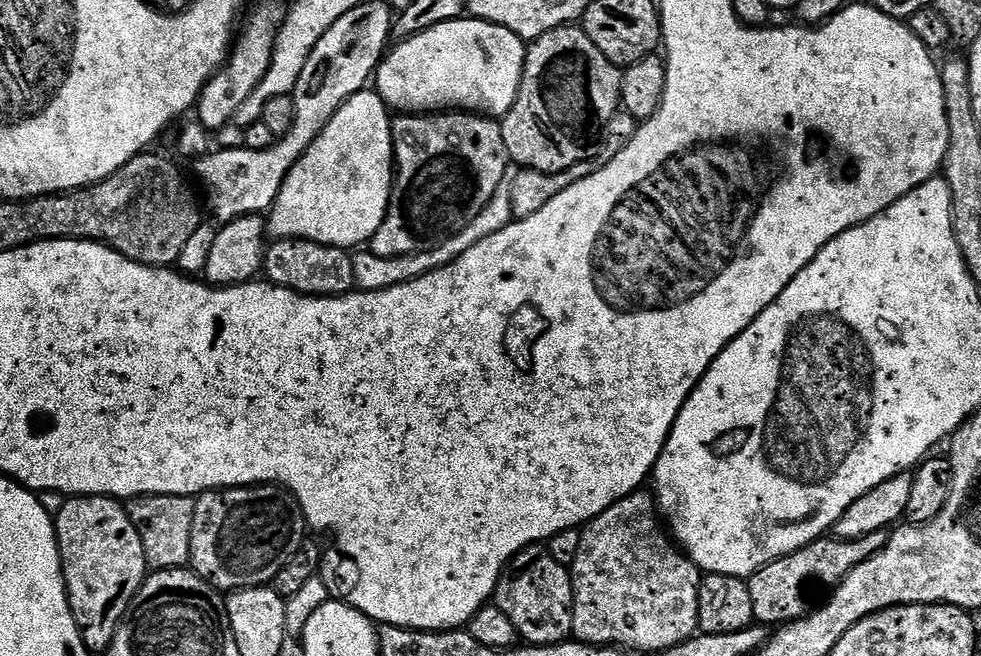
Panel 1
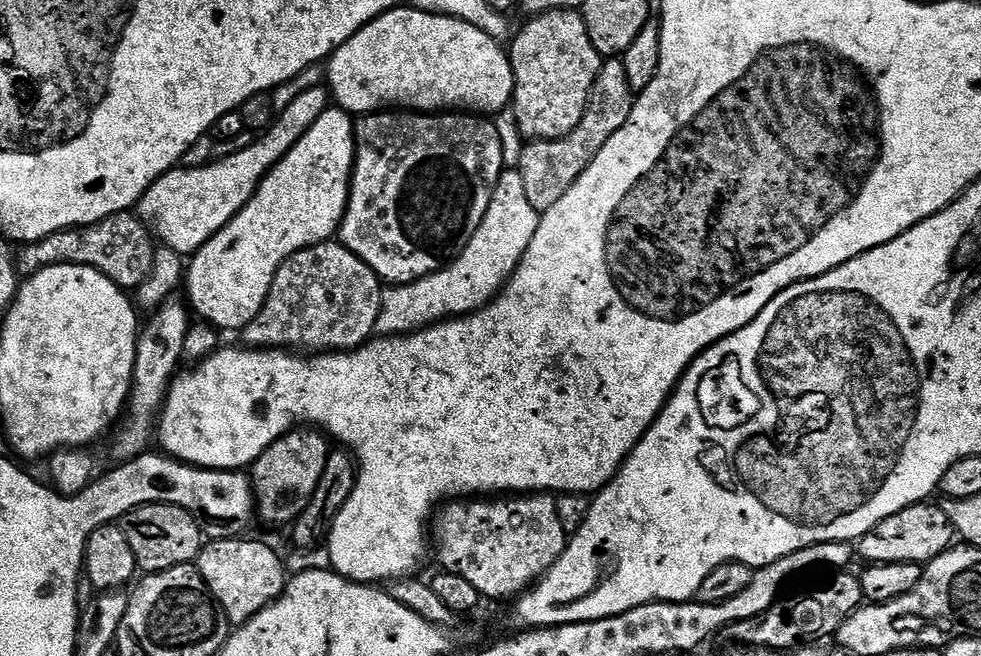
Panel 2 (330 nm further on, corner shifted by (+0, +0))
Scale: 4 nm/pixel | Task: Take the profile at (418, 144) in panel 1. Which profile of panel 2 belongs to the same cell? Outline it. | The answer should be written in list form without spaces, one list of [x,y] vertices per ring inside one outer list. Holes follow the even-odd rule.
[[[381,110],[361,115],[355,121],[354,131],[356,133],[356,163],[352,170],[352,183],[348,189],[348,208],[344,212],[344,220],[338,229],[339,243],[372,267],[381,281],[392,286],[421,280],[424,276],[434,274],[439,268],[451,264],[457,256],[462,254],[470,238],[474,238],[474,230],[478,230],[486,214],[486,206],[490,206],[492,191],[500,173],[505,171],[502,142],[498,138],[495,123],[480,114],[417,114],[412,110]]]

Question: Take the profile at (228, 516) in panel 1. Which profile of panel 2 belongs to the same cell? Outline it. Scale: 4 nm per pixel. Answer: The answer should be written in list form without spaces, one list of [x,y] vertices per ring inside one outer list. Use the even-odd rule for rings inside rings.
[[[315,426],[293,428],[270,445],[250,468],[254,512],[258,520],[264,524],[295,524],[302,510],[306,510],[314,490],[318,490],[318,482],[322,482],[329,451],[329,437]]]

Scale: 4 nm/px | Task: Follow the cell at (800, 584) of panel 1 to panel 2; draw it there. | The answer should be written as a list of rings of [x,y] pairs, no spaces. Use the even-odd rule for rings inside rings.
[[[932,502],[922,504],[912,504],[909,508],[898,510],[898,514],[890,514],[890,518],[880,520],[874,530],[870,530],[858,541],[858,556],[865,561],[865,565],[873,564],[919,564],[921,566],[928,563],[929,560],[938,558],[953,547],[954,533],[950,518],[946,518],[943,507],[932,505]]]

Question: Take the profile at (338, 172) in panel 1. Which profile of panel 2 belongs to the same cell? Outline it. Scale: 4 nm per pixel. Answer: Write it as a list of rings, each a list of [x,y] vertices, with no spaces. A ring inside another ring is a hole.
[[[330,106],[320,115],[318,122],[314,122],[306,130],[306,134],[300,141],[293,146],[287,156],[268,171],[264,181],[260,183],[260,188],[250,198],[250,202],[235,218],[230,221],[224,229],[218,234],[214,234],[214,238],[210,238],[203,244],[196,253],[191,257],[190,263],[186,268],[186,286],[188,284],[187,303],[190,305],[191,311],[196,312],[201,321],[211,324],[219,330],[225,328],[236,328],[243,330],[250,321],[262,310],[264,299],[270,294],[270,286],[274,282],[274,274],[282,266],[282,262],[286,262],[295,252],[301,252],[304,248],[313,248],[315,244],[323,244],[331,241],[337,235],[340,224],[344,220],[344,212],[348,208],[348,189],[352,183],[352,170],[356,163],[356,133],[354,131],[354,120],[349,113],[345,112],[339,106]]]

